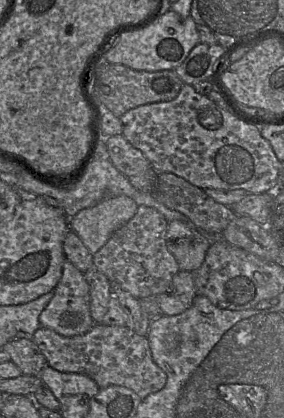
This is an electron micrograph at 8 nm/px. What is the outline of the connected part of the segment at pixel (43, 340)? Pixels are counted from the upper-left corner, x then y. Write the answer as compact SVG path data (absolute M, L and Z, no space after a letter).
M96 324L81 335L65 337L54 330L40 327L31 339L51 368L65 373L84 374L100 388L118 385L131 389L141 399L164 388L167 376L153 361L147 336L140 336L126 326Z

